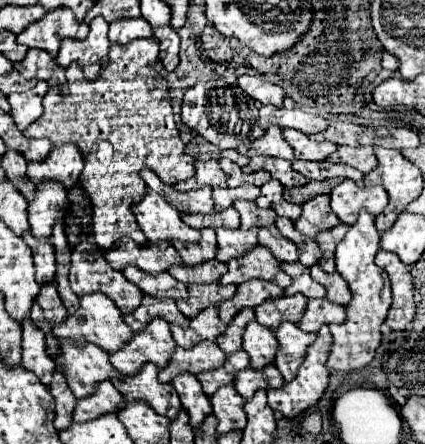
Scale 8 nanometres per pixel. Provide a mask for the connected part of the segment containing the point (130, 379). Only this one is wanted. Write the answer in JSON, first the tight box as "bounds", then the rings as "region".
{"bounds":[112,364,182,418],"region":[[[146,364],[138,374],[114,378],[112,384],[120,390],[126,400],[144,400],[150,404],[158,414],[174,418],[182,408],[180,398],[170,384],[158,382],[158,368],[154,364]]]}

